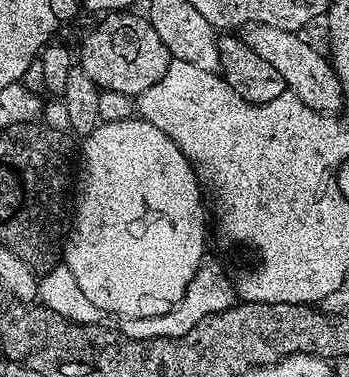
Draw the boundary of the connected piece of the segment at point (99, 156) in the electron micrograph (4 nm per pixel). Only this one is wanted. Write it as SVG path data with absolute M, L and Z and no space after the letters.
M139 118L119 120L118 122L105 120L97 124L96 129L85 139L88 141L88 147L86 171L83 173L82 194L79 195L78 228L75 231L75 236L72 236L74 247L64 246L63 263L68 265L70 274L74 274L82 294L86 294L86 298L90 298L90 302L94 302L94 306L98 306L101 313L113 312L116 318L130 320L166 314L188 295L188 287L194 278L194 274L206 260L206 256L204 256L204 204L200 201L201 181L198 179L197 169L192 161L184 155L183 150L166 133L158 130L158 126Z

